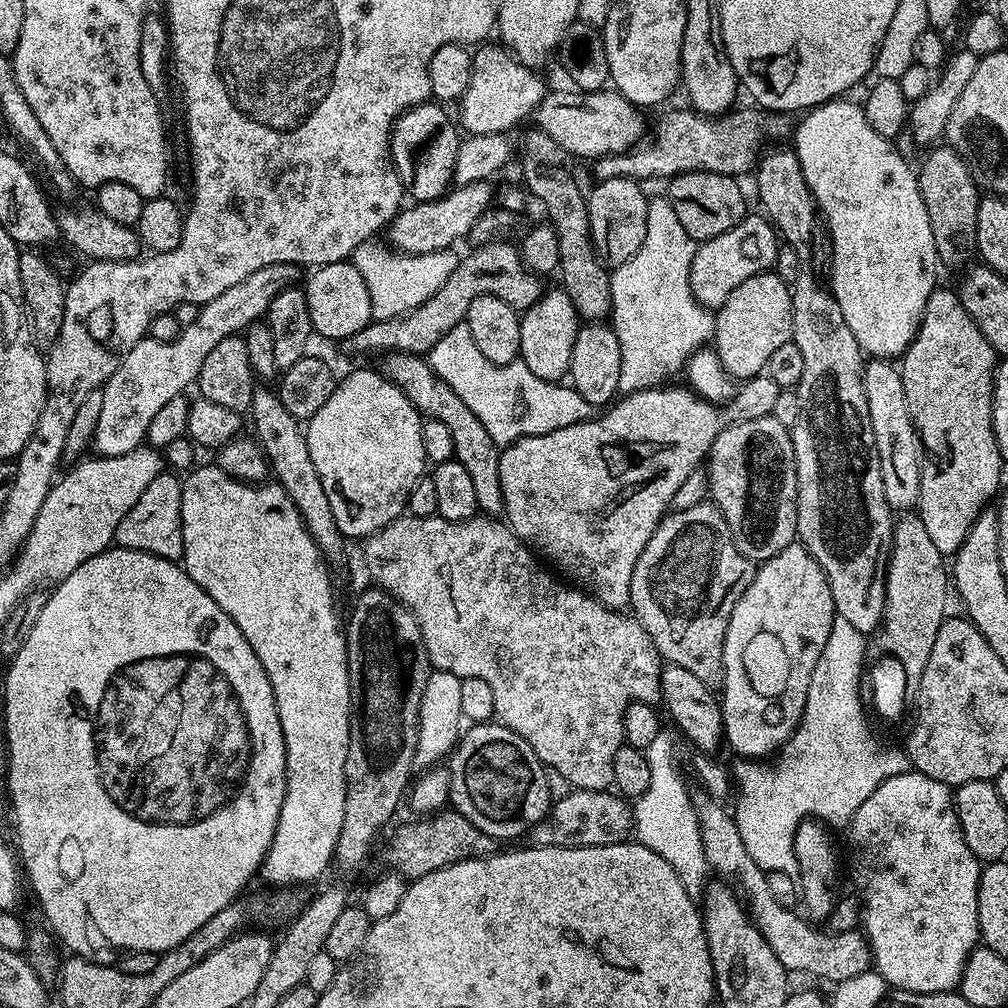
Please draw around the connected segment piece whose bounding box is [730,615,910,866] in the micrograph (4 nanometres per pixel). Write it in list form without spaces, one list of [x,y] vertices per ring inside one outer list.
[[[837,615],[832,623],[830,638],[826,638],[826,646],[814,666],[814,674],[810,678],[810,686],[806,694],[806,706],[804,707],[802,718],[798,722],[796,731],[793,732],[791,738],[784,743],[784,747],[781,748],[779,752],[775,753],[774,759],[771,761],[773,764],[768,765],[768,762],[757,762],[752,758],[740,758],[735,761],[737,763],[736,765],[731,765],[730,776],[734,781],[734,792],[736,788],[734,819],[738,830],[742,834],[742,842],[746,846],[746,850],[754,853],[756,863],[761,866],[769,866],[768,864],[774,863],[776,860],[776,851],[780,851],[781,858],[784,859],[789,866],[795,865],[796,856],[792,852],[792,840],[796,836],[796,826],[800,821],[815,818],[829,826],[835,826],[835,824],[840,824],[840,826],[847,825],[853,811],[858,806],[862,806],[862,802],[866,802],[866,798],[870,798],[870,794],[874,794],[874,790],[878,790],[878,786],[882,781],[891,776],[897,776],[898,774],[909,771],[910,765],[908,763],[907,751],[900,749],[899,752],[896,748],[887,748],[886,745],[879,744],[878,741],[872,740],[872,732],[868,729],[868,716],[864,713],[863,706],[860,705],[860,671],[864,668],[864,648],[866,652],[865,633],[854,630],[854,626],[850,626],[850,622],[846,622],[846,618]]]

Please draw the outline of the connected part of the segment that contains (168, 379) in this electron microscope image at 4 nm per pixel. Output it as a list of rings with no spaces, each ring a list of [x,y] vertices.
[[[275,264],[274,266],[264,266],[262,270],[254,270],[250,278],[242,278],[242,282],[230,286],[223,294],[218,294],[210,303],[203,305],[197,314],[197,320],[189,325],[181,327],[180,334],[175,336],[170,342],[158,342],[151,338],[139,340],[129,352],[125,352],[122,362],[114,370],[114,374],[103,385],[102,391],[102,415],[98,418],[98,430],[94,448],[99,455],[117,456],[118,454],[130,454],[130,450],[141,447],[145,443],[150,421],[154,419],[154,414],[166,405],[170,398],[187,393],[188,387],[195,385],[200,378],[202,362],[210,355],[210,350],[222,342],[222,338],[230,338],[243,333],[247,328],[257,323],[267,313],[270,302],[278,298],[282,290],[293,287],[296,280],[302,275],[302,269],[298,264]]]

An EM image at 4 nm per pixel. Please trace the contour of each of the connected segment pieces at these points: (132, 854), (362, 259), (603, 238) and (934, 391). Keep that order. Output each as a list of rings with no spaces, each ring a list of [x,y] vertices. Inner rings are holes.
[[[113,546],[108,551],[82,562],[82,566],[78,566],[78,570],[74,570],[74,574],[70,574],[51,589],[50,595],[45,599],[26,642],[22,642],[18,654],[11,657],[9,664],[12,665],[9,666],[8,673],[4,676],[5,737],[3,736],[3,739],[8,745],[8,771],[6,773],[8,793],[6,796],[10,801],[11,815],[13,817],[16,815],[17,845],[15,844],[15,847],[18,849],[18,860],[22,865],[22,872],[27,883],[28,880],[32,883],[32,892],[36,895],[36,900],[40,903],[45,918],[48,919],[47,927],[63,947],[65,944],[69,948],[67,950],[69,953],[85,956],[88,960],[99,961],[101,959],[100,952],[106,951],[109,944],[112,948],[120,948],[119,950],[129,952],[150,950],[159,954],[178,946],[178,942],[182,942],[182,938],[190,938],[190,934],[194,934],[194,930],[198,930],[198,926],[203,926],[210,918],[214,918],[214,914],[218,914],[218,910],[222,910],[227,904],[231,904],[233,900],[237,899],[241,895],[240,891],[251,882],[252,875],[255,872],[257,875],[261,871],[264,858],[268,855],[268,847],[274,838],[274,830],[278,826],[278,818],[286,794],[286,742],[282,734],[282,722],[278,718],[274,690],[270,686],[270,678],[266,678],[266,670],[262,666],[262,662],[258,662],[258,654],[254,654],[250,642],[246,642],[242,630],[238,630],[238,626],[230,618],[230,614],[226,614],[226,610],[222,610],[222,606],[218,606],[218,602],[214,602],[214,598],[210,598],[210,594],[206,594],[206,590],[202,590],[202,586],[198,586],[198,582],[194,582],[194,578],[190,578],[190,574],[185,572],[175,560],[163,560],[145,552],[135,552],[129,548]]]
[[[375,239],[362,242],[351,254],[350,262],[362,274],[366,290],[370,290],[370,310],[373,320],[385,320],[391,316],[402,316],[422,306],[454,274],[460,256],[452,248],[443,248],[430,254],[405,256]]]
[[[610,178],[601,180],[597,188],[587,193],[588,221],[590,234],[596,247],[596,254],[606,266],[625,264],[634,254],[638,254],[646,238],[646,222],[648,221],[649,193],[643,192],[641,181],[626,178]]]
[[[937,286],[924,307],[920,329],[908,344],[899,361],[902,386],[910,406],[910,418],[916,427],[923,452],[920,466],[920,503],[918,515],[926,534],[946,558],[951,557],[966,542],[970,526],[985,511],[988,499],[1001,491],[1000,467],[1002,461],[992,425],[992,380],[996,377],[998,357],[986,342],[982,330],[966,314],[959,295],[944,286]]]

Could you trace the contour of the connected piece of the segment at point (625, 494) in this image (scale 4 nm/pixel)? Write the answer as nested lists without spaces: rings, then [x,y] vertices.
[[[672,386],[647,388],[641,392],[627,393],[620,398],[622,400],[617,399],[607,409],[609,412],[605,416],[597,415],[593,419],[582,420],[578,424],[562,426],[562,430],[554,430],[550,434],[527,436],[507,445],[500,454],[498,482],[502,482],[503,515],[506,517],[508,527],[521,542],[539,553],[565,581],[571,582],[575,587],[587,592],[589,596],[593,596],[595,600],[602,602],[607,608],[624,610],[629,607],[628,595],[630,594],[630,582],[634,578],[634,566],[638,562],[642,550],[646,550],[646,542],[650,542],[654,530],[660,525],[660,521],[668,515],[674,494],[678,494],[682,482],[686,482],[686,478],[690,478],[690,474],[697,472],[705,463],[714,438],[718,438],[718,434],[730,420],[730,417],[719,408],[719,403],[703,400],[691,388],[687,386],[668,387]]]

